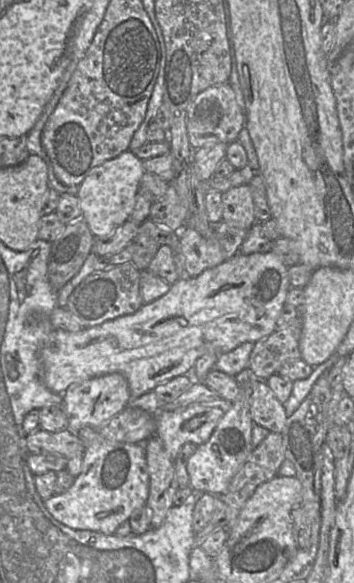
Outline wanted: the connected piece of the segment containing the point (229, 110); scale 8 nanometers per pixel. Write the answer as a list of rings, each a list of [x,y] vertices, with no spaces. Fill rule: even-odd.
[[[228,83],[212,86],[199,93],[186,111],[186,127],[190,145],[200,149],[216,143],[227,145],[237,141],[245,126],[245,115],[239,106],[236,93]]]

